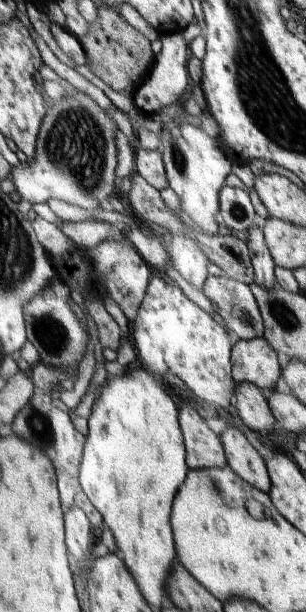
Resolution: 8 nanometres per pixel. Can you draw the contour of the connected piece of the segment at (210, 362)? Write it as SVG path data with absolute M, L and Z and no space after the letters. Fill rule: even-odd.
M153 274L131 332L144 368L153 375L164 380L168 374L178 376L196 398L220 409L232 408L230 398L236 382L231 371L233 346L228 341L229 332L223 322L204 312L181 291L176 278Z

